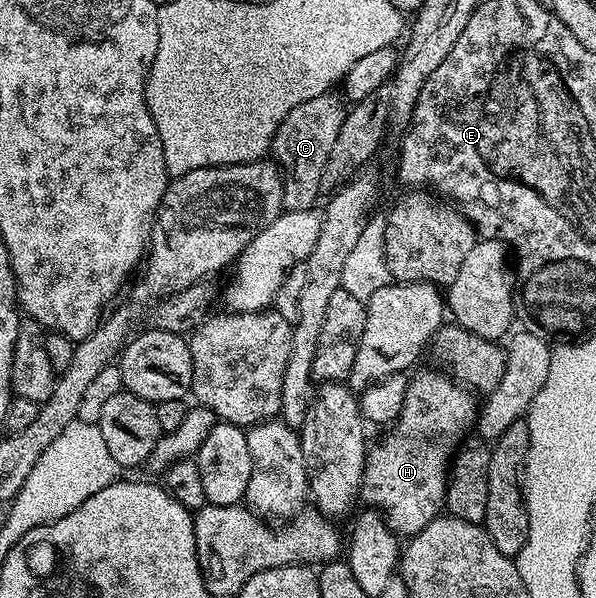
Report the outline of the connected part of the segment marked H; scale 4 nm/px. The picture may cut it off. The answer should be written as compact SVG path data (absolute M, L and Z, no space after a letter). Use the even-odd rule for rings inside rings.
M434 368L435 370L423 370L416 378L412 377L407 384L405 392L405 404L401 408L398 421L394 423L386 431L388 433L380 440L379 443L372 445L367 452L367 460L363 465L363 479L361 481L361 498L367 501L368 507L374 508L387 519L389 528L394 534L402 536L404 539L411 538L417 532L421 532L426 526L432 522L434 518L440 517L441 511L444 509L447 500L447 479L449 477L449 463L452 461L453 455L456 453L457 445L455 444L462 438L463 433L467 429L474 427L477 422L477 401L476 395L468 390L465 386L460 386L454 378L448 376L442 369Z

